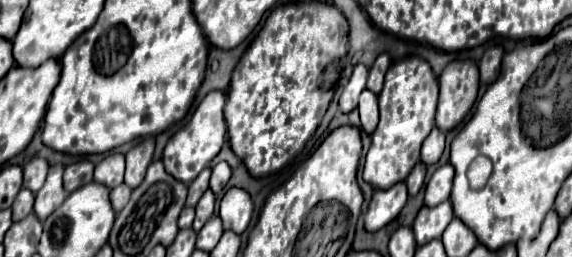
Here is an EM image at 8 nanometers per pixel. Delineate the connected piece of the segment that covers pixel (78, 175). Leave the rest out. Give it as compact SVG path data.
M79 161L69 167L65 167L63 173L63 189L67 193L73 193L81 185L87 185L93 181L93 163L91 161Z

